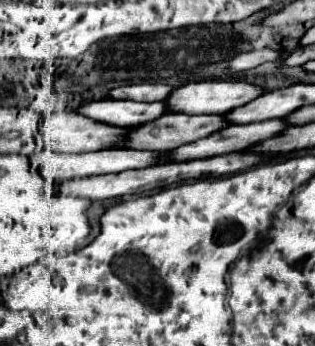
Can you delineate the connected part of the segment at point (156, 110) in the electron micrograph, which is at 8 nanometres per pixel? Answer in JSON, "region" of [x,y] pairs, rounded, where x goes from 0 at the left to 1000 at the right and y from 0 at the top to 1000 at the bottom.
{"region":[[[311,289],[260,301],[248,324],[311,353],[337,353],[381,370],[425,370],[533,329],[533,306],[527,295],[457,301],[419,289]]]}

